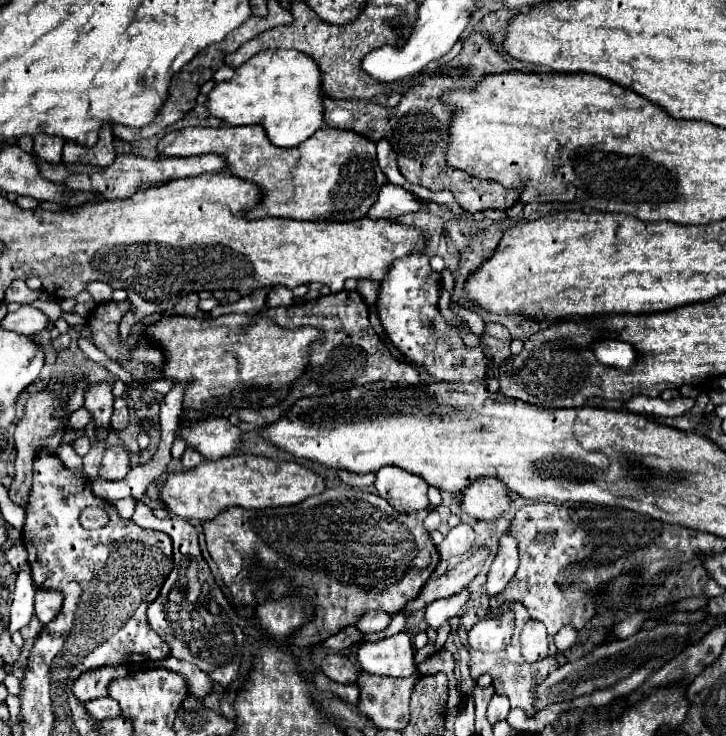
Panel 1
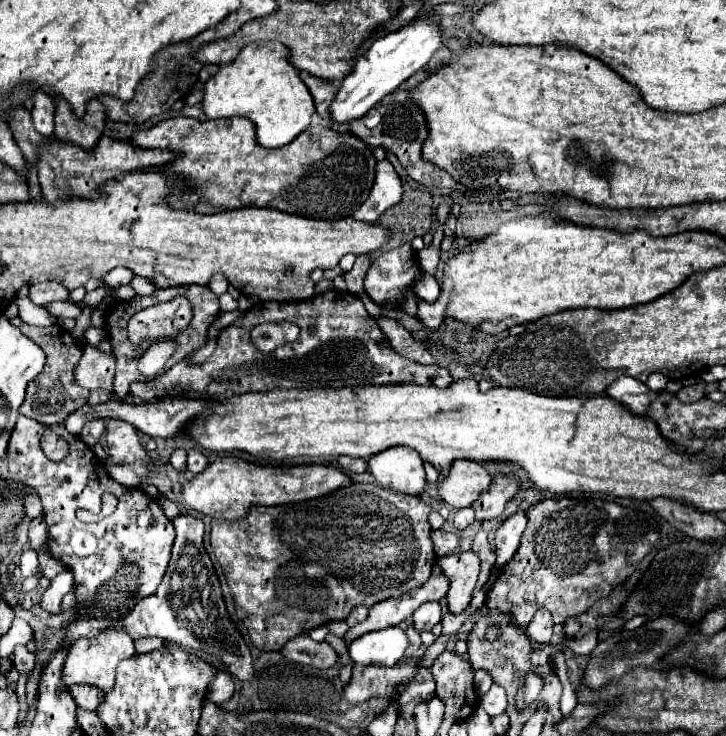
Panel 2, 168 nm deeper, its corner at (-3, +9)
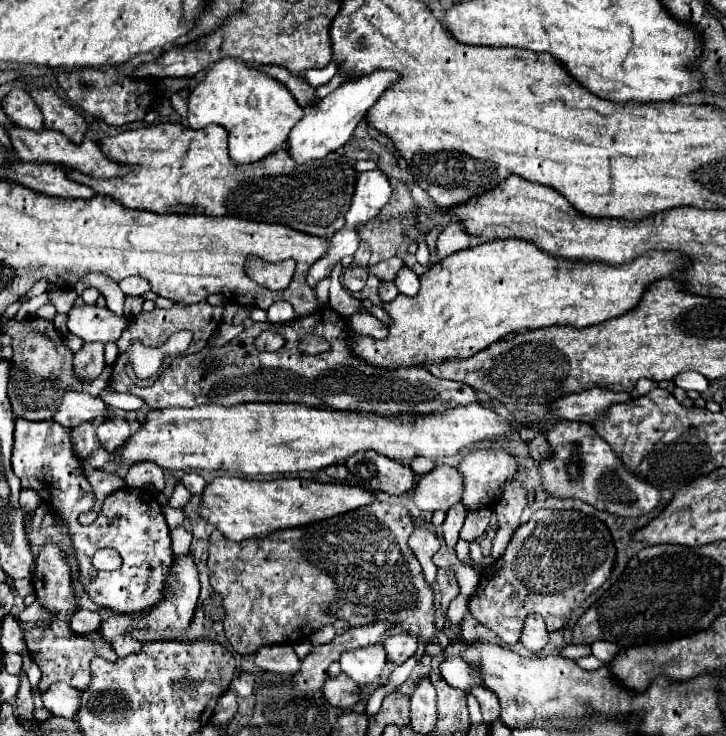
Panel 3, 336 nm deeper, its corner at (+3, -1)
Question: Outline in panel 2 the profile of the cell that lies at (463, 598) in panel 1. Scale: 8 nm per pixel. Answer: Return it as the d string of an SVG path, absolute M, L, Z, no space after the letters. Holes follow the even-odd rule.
M427 602L419 606L413 614L413 626L417 632L431 630L437 622L441 622L441 604L439 602Z

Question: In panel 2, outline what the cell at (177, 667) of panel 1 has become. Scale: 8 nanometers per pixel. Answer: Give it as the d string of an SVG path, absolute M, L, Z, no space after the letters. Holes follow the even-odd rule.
M221 670L221 672L213 678L213 682L211 682L211 686L209 686L207 700L211 700L211 702L215 702L217 706L221 706L221 704L225 704L227 700L231 700L233 692L235 692L233 678L231 678L227 672Z

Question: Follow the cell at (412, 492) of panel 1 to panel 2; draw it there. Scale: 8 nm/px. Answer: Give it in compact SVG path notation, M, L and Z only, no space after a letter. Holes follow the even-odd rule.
M387 448L387 452L371 456L367 468L383 488L411 496L421 494L425 488L423 460L411 448Z

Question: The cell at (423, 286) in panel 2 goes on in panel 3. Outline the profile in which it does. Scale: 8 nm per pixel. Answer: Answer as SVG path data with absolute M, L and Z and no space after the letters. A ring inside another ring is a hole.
M407 266L397 272L395 286L397 286L399 292L405 294L405 296L415 296L417 290L421 288L421 286L419 286L419 276L417 276L411 268L407 268Z

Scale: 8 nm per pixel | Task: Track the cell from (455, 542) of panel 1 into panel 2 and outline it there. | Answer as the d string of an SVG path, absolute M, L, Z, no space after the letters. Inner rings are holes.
M461 508L461 510L457 510L457 514L455 514L455 528L467 528L469 524L473 524L475 522L475 514L473 514L473 510L471 508Z

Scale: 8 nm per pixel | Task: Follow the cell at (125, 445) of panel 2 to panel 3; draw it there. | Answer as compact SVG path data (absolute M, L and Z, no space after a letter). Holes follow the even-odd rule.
M113 416L113 418L107 418L99 430L97 430L97 436L99 436L99 442L101 446L107 450L107 452L115 452L117 448L121 448L127 438L129 438L129 424L123 416Z

